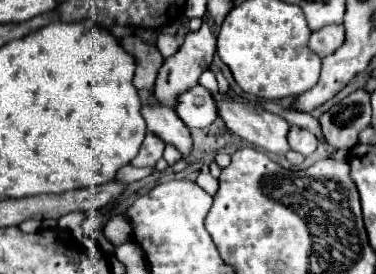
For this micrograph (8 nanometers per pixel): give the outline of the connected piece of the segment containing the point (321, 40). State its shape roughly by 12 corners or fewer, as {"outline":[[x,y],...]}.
{"outline":[[331,24],[311,34],[309,48],[325,58],[345,42],[345,28]]}

